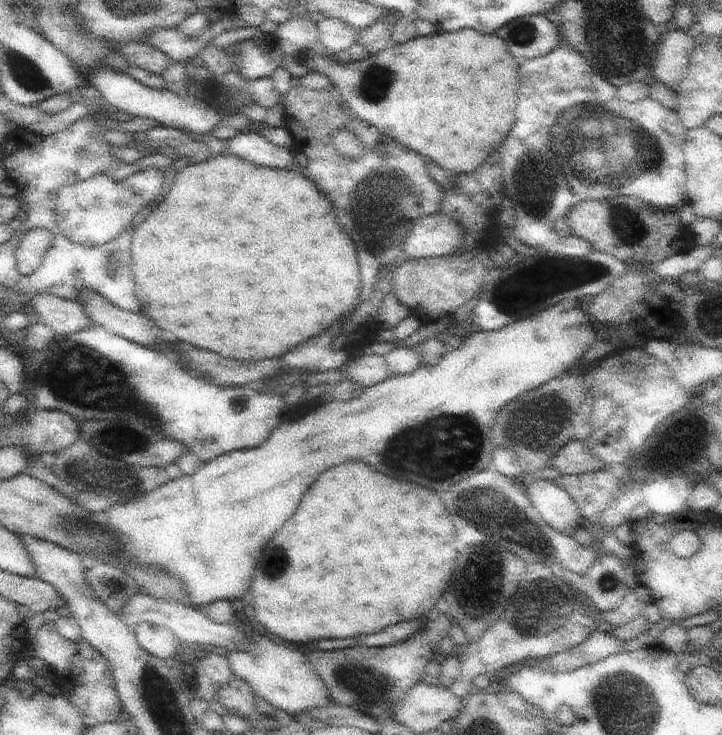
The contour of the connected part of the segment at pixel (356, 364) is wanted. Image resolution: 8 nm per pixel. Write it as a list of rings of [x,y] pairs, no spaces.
[[[376,354],[348,359],[341,369],[344,370],[348,379],[359,383],[364,388],[381,383],[392,374],[385,357]]]

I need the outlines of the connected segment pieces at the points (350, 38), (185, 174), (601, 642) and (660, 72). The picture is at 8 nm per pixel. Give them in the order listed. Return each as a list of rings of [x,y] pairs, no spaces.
[[[324,17],[316,24],[322,44],[332,55],[348,51],[359,39],[359,30],[339,18]]]
[[[230,152],[212,155],[201,163],[183,164],[174,186],[164,200],[158,200],[151,213],[138,225],[132,241],[132,276],[141,312],[162,330],[174,335],[180,344],[221,354],[229,359],[261,361],[282,358],[299,344],[329,329],[344,313],[359,304],[361,268],[353,240],[340,224],[328,195],[300,171],[265,167]]]
[[[596,630],[586,642],[566,652],[549,656],[544,660],[545,664],[554,673],[572,672],[583,666],[605,659],[611,654],[620,652],[620,650],[624,650],[622,643],[623,641],[618,640],[610,633]]]
[[[682,29],[670,30],[662,36],[658,46],[658,56],[656,58],[655,73],[656,79],[660,79],[672,90],[678,92],[683,76],[689,67],[691,52],[697,47],[695,38]]]

